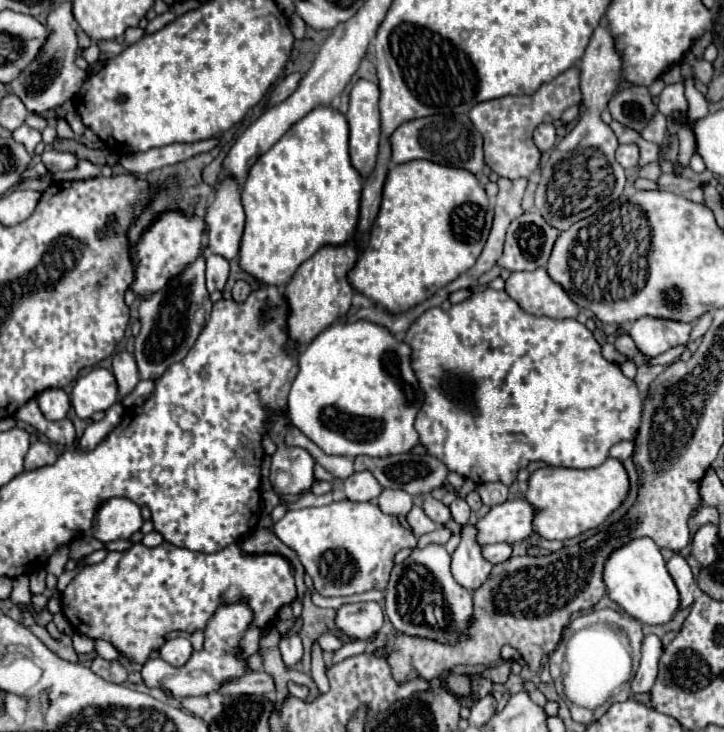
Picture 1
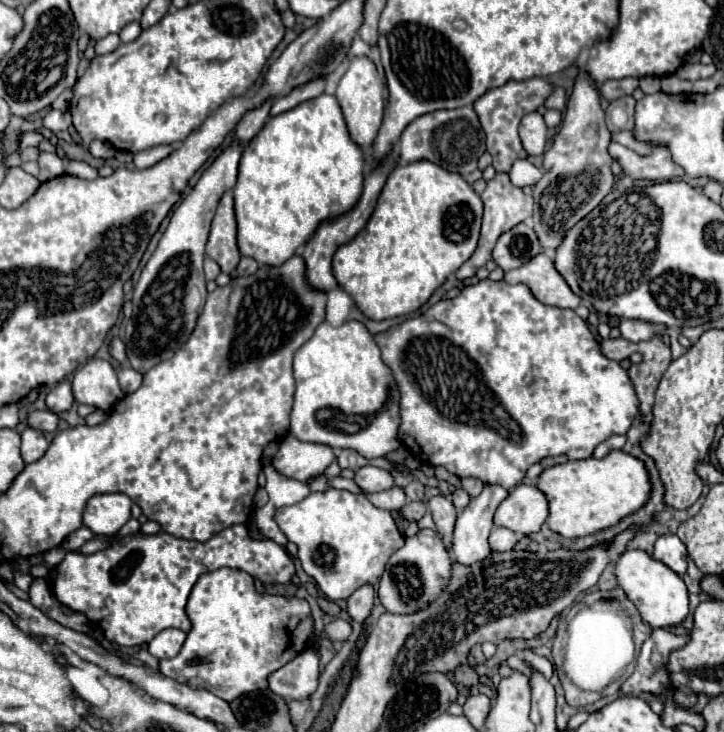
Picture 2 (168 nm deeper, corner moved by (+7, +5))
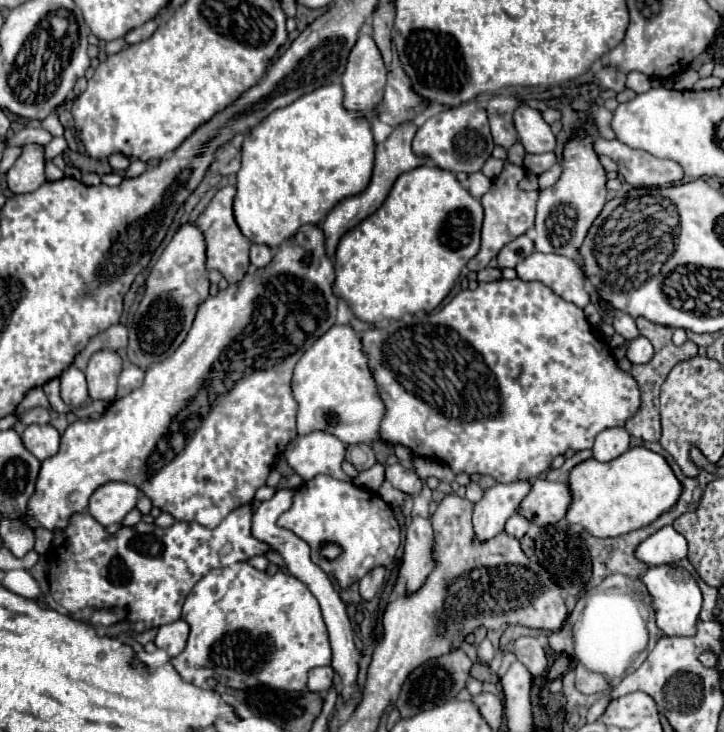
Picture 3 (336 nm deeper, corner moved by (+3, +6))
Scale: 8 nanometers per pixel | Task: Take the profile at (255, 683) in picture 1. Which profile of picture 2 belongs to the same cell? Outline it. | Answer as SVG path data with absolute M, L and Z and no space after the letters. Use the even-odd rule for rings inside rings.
M311 648L299 652L279 670L271 672L267 678L269 690L283 698L303 700L317 690L319 678L319 658Z

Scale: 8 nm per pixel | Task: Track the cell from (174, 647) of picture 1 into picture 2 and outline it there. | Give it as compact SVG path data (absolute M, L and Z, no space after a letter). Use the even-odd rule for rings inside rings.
M167 628L163 632L159 632L151 642L149 642L149 652L155 658L173 658L179 654L183 642L185 642L185 632L177 630L177 628Z

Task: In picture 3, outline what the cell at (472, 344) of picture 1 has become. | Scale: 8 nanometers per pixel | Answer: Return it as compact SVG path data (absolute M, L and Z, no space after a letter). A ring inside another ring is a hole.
M499 279L493 283L479 283L479 287L473 291L467 289L467 291L457 293L439 311L407 315L399 321L389 321L385 327L373 327L373 329L361 331L359 341L367 355L379 399L385 405L385 415L381 417L381 423L379 423L381 441L391 443L393 447L397 447L397 445L407 447L413 455L433 457L437 461L443 461L453 469L453 473L491 475L499 483L511 483L511 481L521 481L521 479L533 481L539 473L543 473L551 467L553 457L563 455L567 449L575 449L575 451L591 449L593 439L601 431L605 431L609 427L625 425L625 421L631 419L641 405L637 381L633 381L631 373L625 373L617 367L609 345L593 335L583 309L561 299L557 293L553 293L549 287L545 287L543 283L537 283L537 281L525 283L521 279L511 279L511 281Z

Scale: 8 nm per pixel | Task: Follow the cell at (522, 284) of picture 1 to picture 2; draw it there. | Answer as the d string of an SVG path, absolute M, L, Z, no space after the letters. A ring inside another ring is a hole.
M537 254L537 258L531 258L521 268L505 272L505 282L529 286L531 294L547 306L573 310L579 306L579 298L569 290L565 280L557 274L553 260L545 254Z

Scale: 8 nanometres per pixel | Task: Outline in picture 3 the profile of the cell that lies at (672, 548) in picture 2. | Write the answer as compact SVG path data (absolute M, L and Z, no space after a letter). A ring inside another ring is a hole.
M671 525L655 531L635 549L635 557L649 567L673 565L687 557L687 541Z

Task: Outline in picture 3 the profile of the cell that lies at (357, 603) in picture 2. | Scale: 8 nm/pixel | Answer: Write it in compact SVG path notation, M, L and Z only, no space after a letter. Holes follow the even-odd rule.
M375 567L371 569L361 581L359 581L359 591L363 599L373 599L377 595L377 591L381 589L385 579L385 567Z

